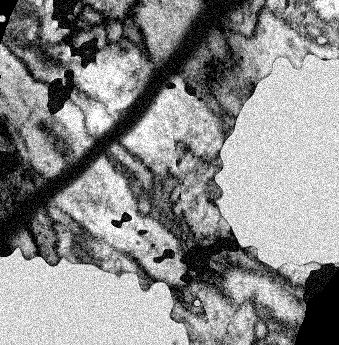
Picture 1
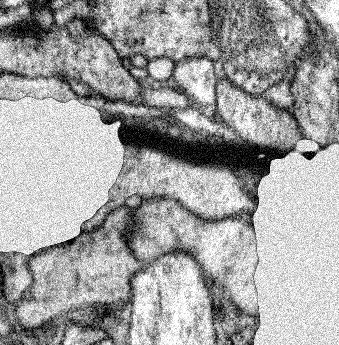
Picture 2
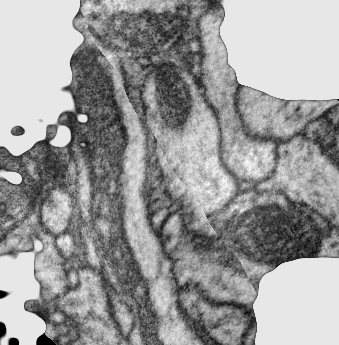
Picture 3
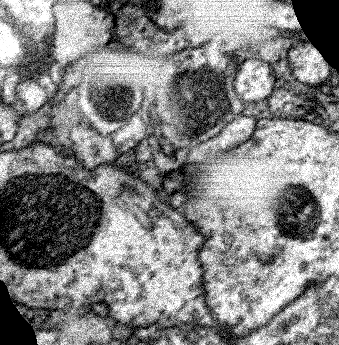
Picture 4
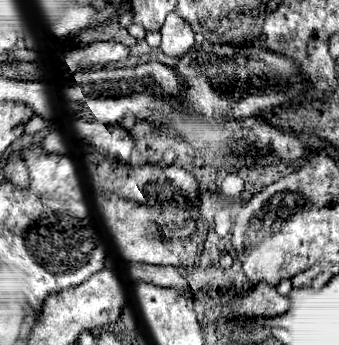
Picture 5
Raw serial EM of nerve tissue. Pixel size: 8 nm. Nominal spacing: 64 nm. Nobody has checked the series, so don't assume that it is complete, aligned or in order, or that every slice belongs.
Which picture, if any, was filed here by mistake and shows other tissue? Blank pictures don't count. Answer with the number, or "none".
4

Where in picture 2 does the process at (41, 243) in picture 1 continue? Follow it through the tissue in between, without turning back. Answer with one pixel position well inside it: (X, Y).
(256, 119)

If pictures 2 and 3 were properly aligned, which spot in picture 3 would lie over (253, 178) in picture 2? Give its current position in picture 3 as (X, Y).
(173, 87)

